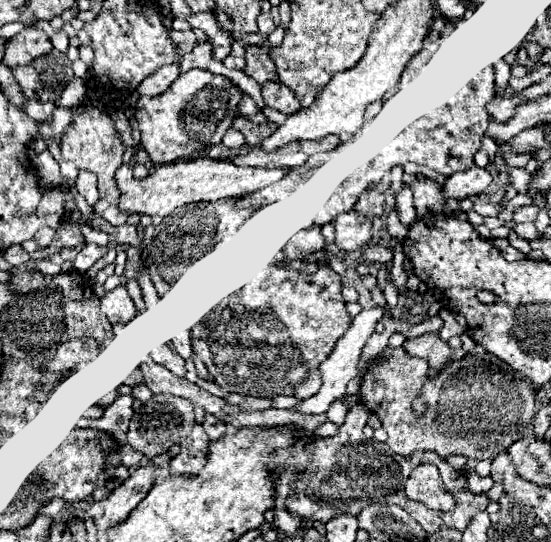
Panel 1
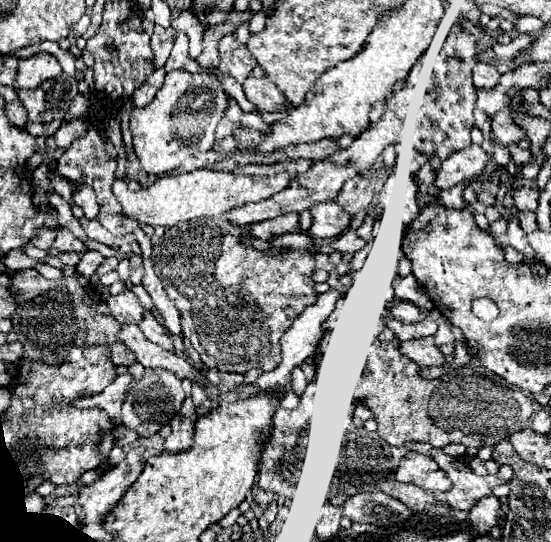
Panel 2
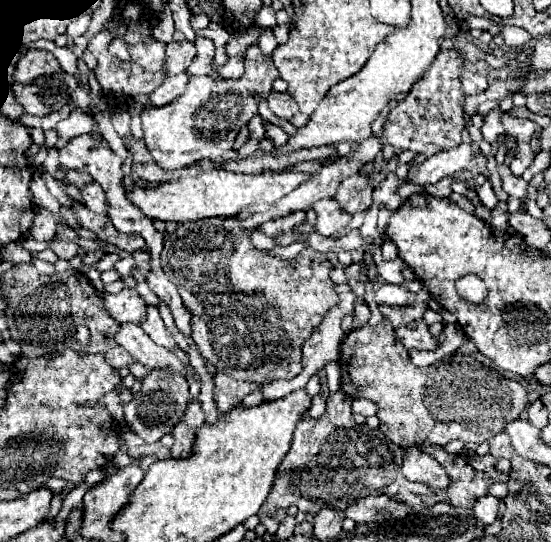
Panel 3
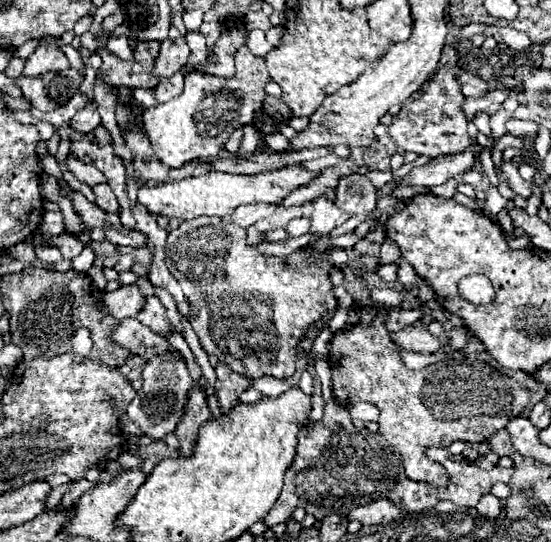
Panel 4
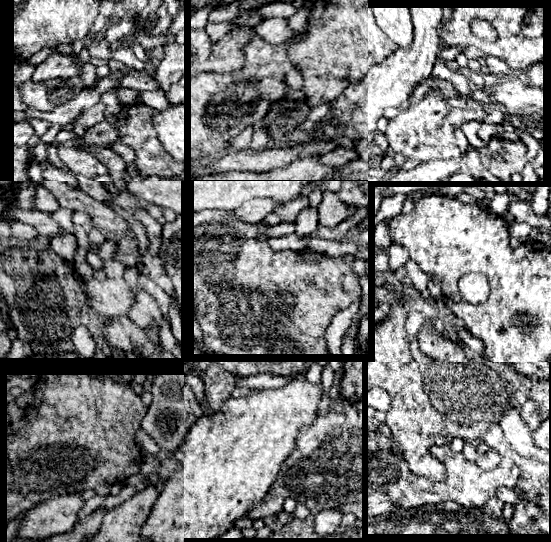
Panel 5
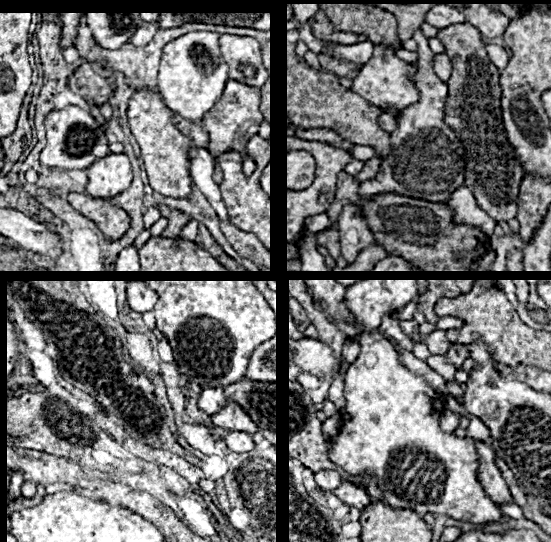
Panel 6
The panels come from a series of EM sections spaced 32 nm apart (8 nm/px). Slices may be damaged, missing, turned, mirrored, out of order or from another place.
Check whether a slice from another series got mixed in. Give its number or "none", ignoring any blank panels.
6

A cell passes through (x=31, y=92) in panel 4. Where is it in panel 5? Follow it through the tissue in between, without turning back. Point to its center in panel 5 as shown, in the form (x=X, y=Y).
(x=45, y=97)

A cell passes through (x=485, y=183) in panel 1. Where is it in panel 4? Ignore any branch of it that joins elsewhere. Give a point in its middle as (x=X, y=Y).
(x=438, y=171)

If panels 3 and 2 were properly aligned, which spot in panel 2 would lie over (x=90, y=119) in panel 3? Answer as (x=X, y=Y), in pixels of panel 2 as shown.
(x=87, y=123)

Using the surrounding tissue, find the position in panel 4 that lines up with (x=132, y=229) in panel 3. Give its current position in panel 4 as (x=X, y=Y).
(x=137, y=227)

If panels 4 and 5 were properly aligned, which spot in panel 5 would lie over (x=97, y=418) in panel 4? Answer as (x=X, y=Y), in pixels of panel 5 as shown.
(x=116, y=432)

